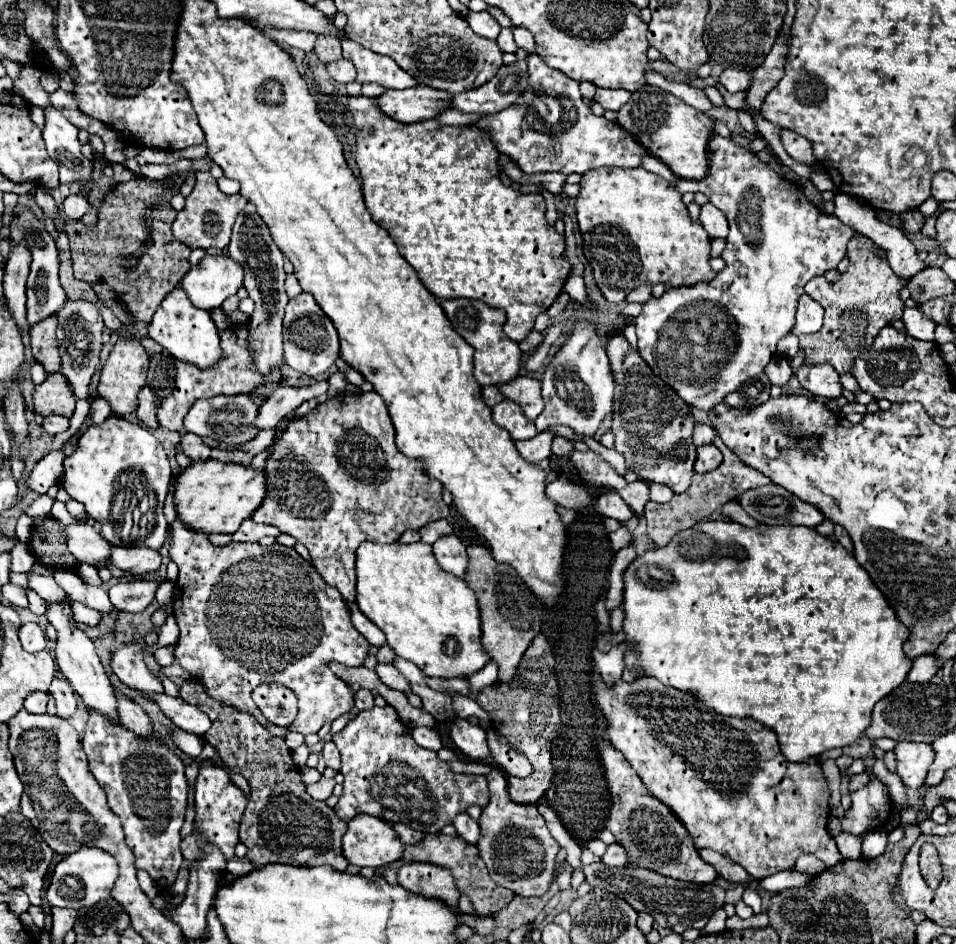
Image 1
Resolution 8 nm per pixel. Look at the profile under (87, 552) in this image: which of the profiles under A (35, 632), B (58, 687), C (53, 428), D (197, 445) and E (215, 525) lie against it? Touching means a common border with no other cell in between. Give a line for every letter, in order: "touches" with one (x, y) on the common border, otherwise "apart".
A: apart
B: apart
C: apart
D: apart
E: apart

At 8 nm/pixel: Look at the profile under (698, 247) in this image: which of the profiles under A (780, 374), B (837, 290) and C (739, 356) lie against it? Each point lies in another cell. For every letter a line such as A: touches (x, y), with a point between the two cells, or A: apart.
A: apart
B: apart
C: touches (694, 283)

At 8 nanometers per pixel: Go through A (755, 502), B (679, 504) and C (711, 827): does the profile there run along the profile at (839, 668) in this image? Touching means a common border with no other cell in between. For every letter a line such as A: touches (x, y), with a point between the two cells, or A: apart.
A: touches (789, 525)
B: touches (680, 531)
C: touches (732, 716)

